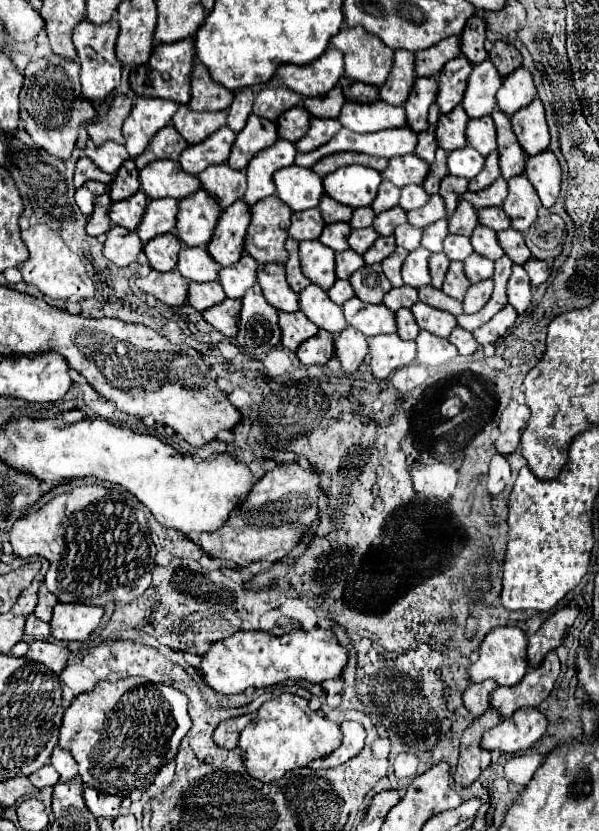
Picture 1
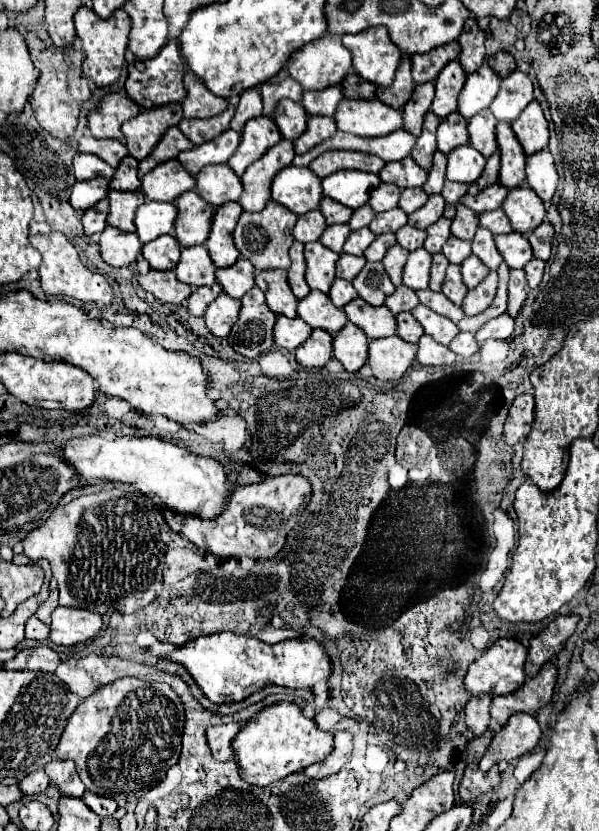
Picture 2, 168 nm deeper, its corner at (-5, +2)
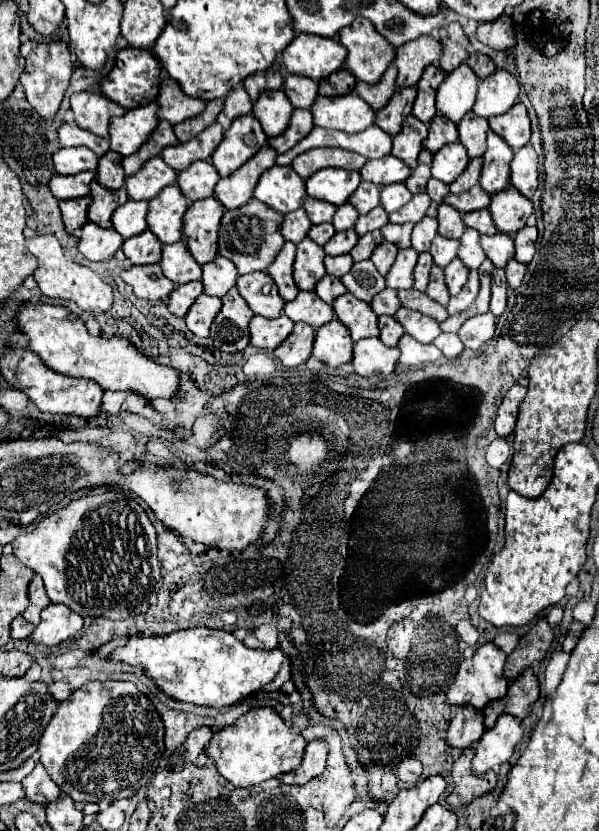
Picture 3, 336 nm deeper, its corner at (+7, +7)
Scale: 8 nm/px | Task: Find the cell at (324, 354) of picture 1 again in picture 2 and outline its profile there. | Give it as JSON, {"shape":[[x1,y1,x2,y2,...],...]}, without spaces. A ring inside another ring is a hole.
{"shape":[[313,329,311,337,297,347,295,357,303,367,325,367,333,357,333,337,323,329]]}

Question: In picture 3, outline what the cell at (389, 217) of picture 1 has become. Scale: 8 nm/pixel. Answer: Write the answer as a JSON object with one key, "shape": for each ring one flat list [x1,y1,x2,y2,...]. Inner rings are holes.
{"shape":[[379,206,379,208,375,208,375,210,371,210,371,212,363,214,363,216,359,216,359,220,357,220,357,224,355,224,355,232,357,232,359,236,363,236,363,234,367,234,367,232,371,232,371,230,383,228,387,222,389,222,387,212]]}

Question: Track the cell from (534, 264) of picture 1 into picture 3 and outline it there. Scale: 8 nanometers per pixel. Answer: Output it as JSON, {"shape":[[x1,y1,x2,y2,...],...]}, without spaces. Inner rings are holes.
{"shape":[[515,258,509,260,507,268,505,268,505,274,507,274,507,282,509,282,509,288,519,288,521,282,523,282,523,274,525,274,525,264,517,262]]}

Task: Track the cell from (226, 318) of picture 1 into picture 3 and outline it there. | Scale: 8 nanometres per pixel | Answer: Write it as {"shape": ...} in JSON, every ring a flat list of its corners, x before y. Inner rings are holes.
{"shape":[[201,294,195,300,195,304,189,308,185,316,185,324,195,336,209,336,211,322,219,310,221,310,221,298]]}

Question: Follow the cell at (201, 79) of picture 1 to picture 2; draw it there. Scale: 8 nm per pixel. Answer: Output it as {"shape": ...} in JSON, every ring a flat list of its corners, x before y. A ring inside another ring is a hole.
{"shape":[[185,69,183,83,187,89,187,97,181,103,183,105,183,117,207,119,207,117,215,117,215,115,223,113,229,107,229,101,219,99,217,95,211,95,211,91,207,91,207,87,203,87,201,79,191,69]]}

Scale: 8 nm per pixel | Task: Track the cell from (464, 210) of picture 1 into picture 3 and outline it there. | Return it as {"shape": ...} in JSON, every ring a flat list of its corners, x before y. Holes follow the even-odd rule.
{"shape":[[449,204,439,206,437,220,439,220,439,234,441,236,455,238,455,240,459,240,463,236,463,230,465,230,463,216,455,208,451,208]]}

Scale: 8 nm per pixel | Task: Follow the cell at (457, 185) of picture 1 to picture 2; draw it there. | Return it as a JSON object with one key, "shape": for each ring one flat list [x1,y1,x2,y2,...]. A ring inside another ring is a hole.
{"shape":[[445,181,445,187,441,191,441,195,445,197,445,217,453,219,455,217,455,205,459,203,459,199,467,193,467,183,453,183,453,181]]}

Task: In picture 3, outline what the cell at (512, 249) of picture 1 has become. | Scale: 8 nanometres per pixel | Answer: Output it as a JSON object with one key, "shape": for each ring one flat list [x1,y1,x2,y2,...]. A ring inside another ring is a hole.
{"shape":[[497,232,495,236,481,236,481,246,487,258,493,262,495,268,505,268,507,262,513,258,513,240,507,234]]}

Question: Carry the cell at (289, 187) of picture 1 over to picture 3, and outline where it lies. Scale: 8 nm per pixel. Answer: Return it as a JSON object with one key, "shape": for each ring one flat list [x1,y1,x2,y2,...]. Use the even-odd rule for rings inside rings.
{"shape":[[273,166,261,174,255,198,273,210,287,214,303,204,305,182,291,166]]}

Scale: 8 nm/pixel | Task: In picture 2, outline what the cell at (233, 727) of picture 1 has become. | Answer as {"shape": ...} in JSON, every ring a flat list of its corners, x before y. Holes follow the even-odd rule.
{"shape":[[227,723,227,725,215,725,207,729,207,741,211,747,211,753,219,761,229,761,233,759,233,739,239,733,241,723]]}

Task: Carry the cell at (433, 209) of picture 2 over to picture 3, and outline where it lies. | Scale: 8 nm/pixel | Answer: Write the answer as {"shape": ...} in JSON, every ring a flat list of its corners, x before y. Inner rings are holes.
{"shape":[[415,194,411,198,411,202,407,202,403,208,389,214,389,222,393,222,393,224,419,222,425,216,429,204,431,204,431,198,427,198,427,194]]}

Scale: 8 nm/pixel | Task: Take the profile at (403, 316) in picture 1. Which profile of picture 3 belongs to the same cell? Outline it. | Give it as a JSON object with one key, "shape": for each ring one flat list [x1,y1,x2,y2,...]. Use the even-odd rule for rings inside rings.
{"shape":[[379,316,379,340,387,346,397,346,399,338,405,334,403,326,399,326,399,322,393,316]]}

